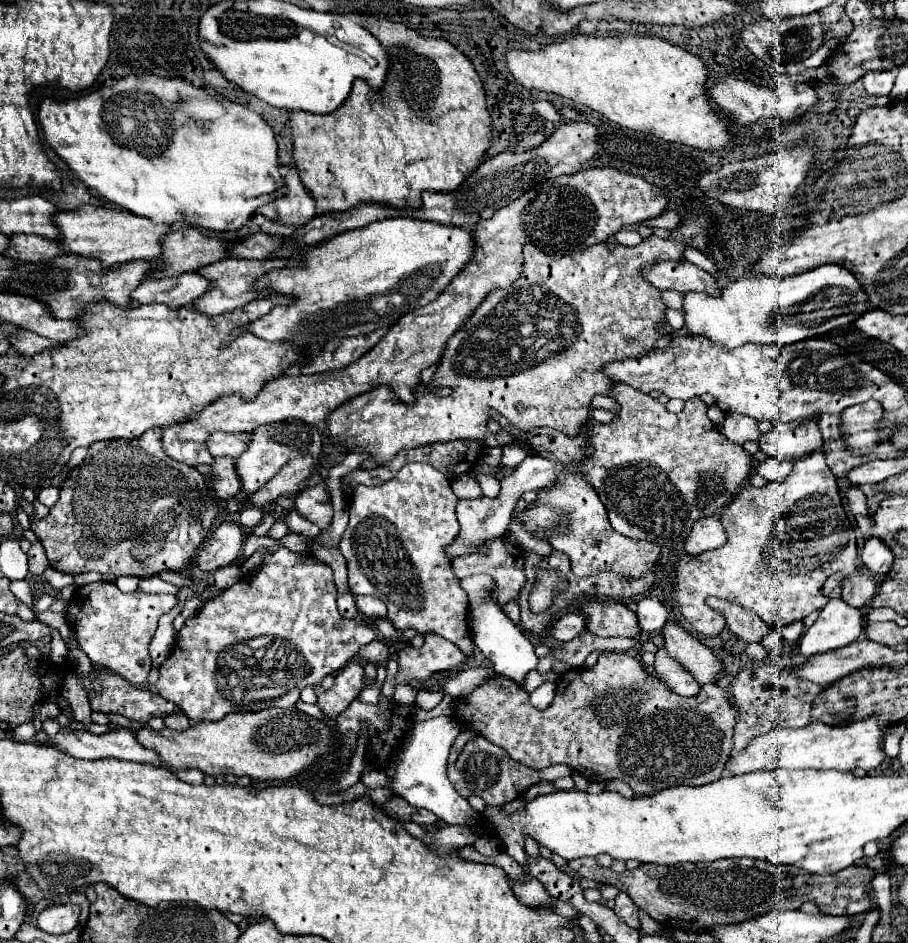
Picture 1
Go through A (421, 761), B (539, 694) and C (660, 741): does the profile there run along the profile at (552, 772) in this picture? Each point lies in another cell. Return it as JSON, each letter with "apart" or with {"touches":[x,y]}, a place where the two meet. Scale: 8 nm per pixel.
{"A":{"touches":[452,784]},"B":"apart","C":{"touches":[521,762]}}

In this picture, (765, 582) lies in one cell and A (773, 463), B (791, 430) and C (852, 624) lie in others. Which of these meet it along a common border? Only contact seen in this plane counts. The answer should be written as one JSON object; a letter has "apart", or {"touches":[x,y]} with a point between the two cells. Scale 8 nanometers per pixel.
{"A":{"touches":[786,477]},"B":{"touches":[805,456]},"C":{"touches":[850,604]}}

